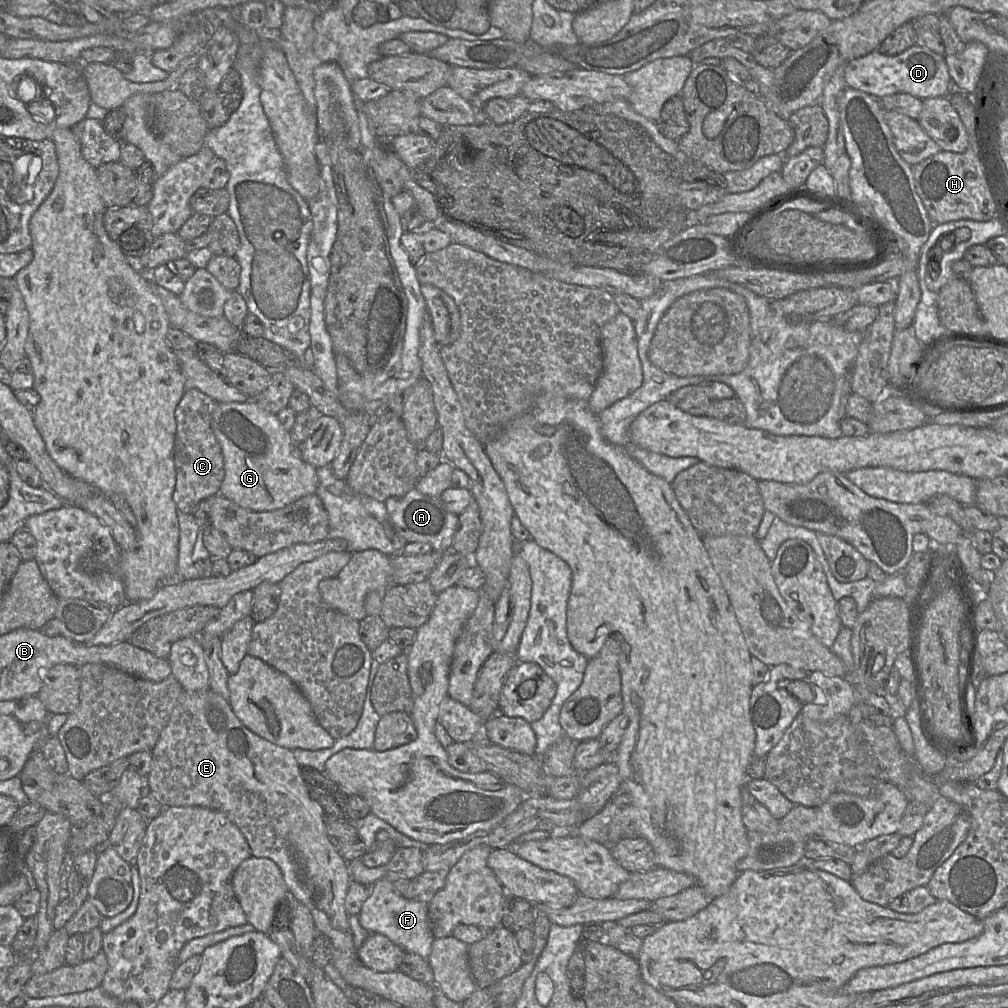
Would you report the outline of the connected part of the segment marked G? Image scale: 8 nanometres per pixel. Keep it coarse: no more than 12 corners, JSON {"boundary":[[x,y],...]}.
{"boundary":[[254,400],[217,402],[219,495],[245,509],[316,493],[317,468]]}

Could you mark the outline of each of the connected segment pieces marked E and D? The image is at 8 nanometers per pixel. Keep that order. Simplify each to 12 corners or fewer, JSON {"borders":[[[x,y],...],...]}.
{"borders":[[[183,690],[152,750],[165,807],[227,814],[356,957],[347,861],[291,749]],[[918,45],[876,49],[845,66],[847,86],[874,98],[948,93],[944,56]]]}

